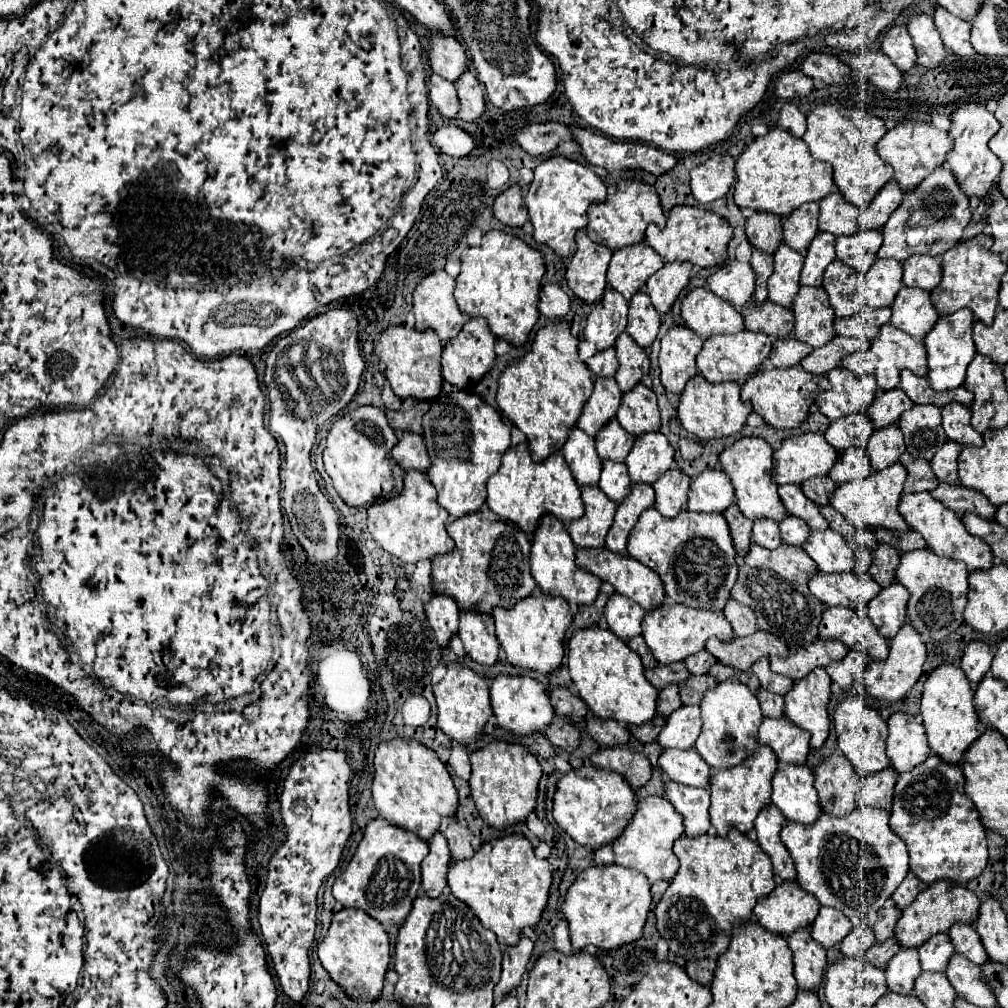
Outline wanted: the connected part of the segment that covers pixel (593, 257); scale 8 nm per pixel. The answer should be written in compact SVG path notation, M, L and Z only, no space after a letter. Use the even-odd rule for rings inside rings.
M586 231L576 233L578 251L570 259L566 271L566 283L578 299L592 305L604 297L606 291L606 271L612 251L604 245L592 243Z

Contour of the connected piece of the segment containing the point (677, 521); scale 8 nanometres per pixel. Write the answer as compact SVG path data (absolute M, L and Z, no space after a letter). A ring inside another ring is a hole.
M648 509L630 533L628 555L658 573L670 601L694 609L722 611L738 575L728 523L720 513L682 511L678 517L666 519L656 509Z

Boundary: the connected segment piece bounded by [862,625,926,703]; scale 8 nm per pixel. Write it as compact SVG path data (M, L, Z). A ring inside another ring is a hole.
M904 625L898 635L890 641L890 655L888 659L882 661L870 661L868 667L864 669L864 687L870 697L896 703L906 697L906 693L912 689L912 685L918 681L922 675L922 665L926 661L926 645L920 641L920 635L912 625Z

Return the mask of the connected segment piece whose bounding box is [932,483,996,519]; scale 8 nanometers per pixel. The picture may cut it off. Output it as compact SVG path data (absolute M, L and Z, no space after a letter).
M940 483L940 487L932 491L932 497L944 503L944 507L956 511L958 515L964 515L964 511L974 511L974 515L980 515L984 519L994 519L996 513L996 507L992 507L992 503L984 499L984 495L962 485Z

